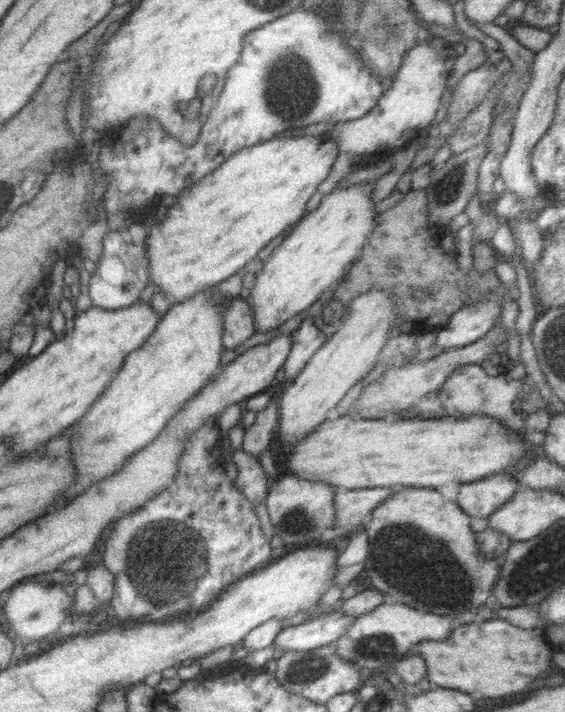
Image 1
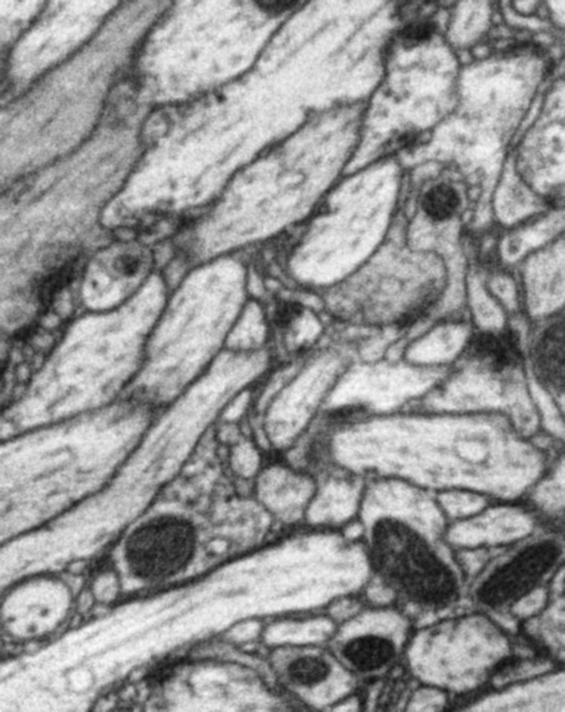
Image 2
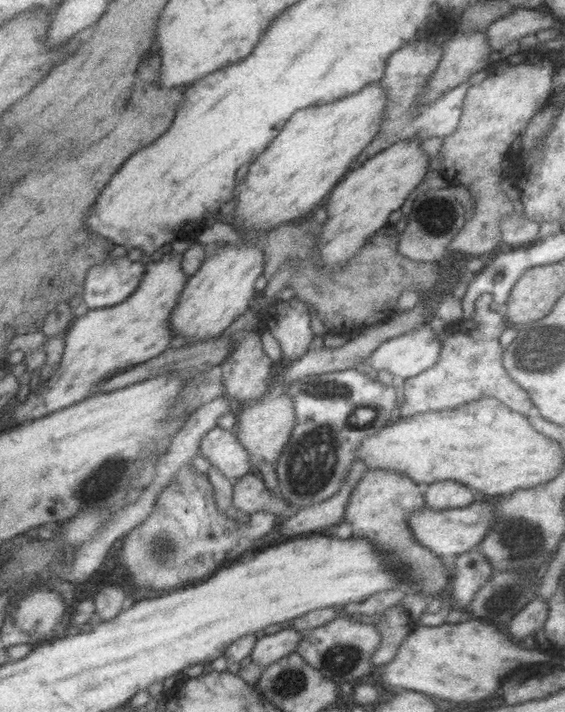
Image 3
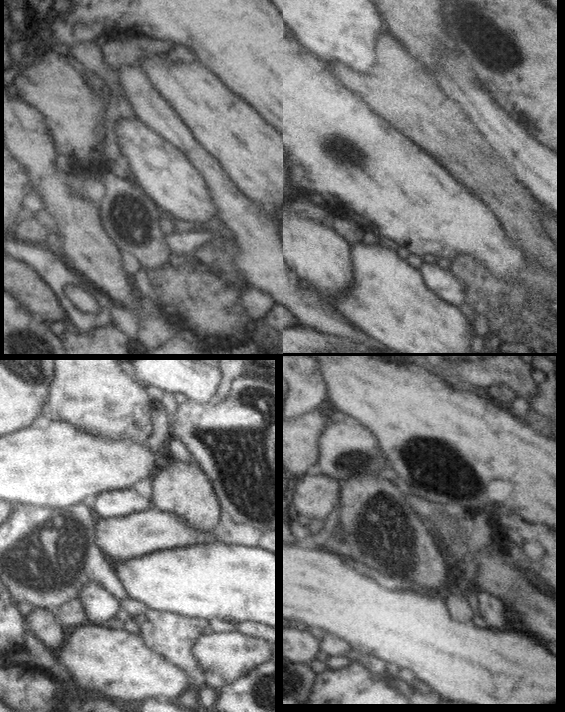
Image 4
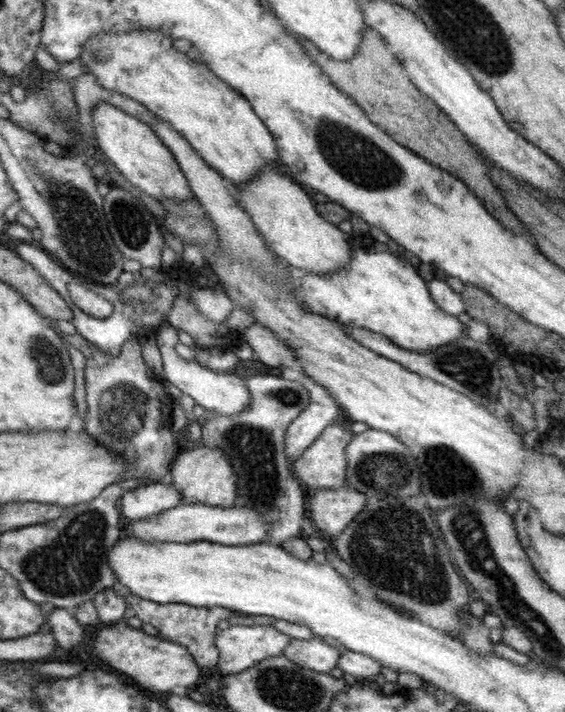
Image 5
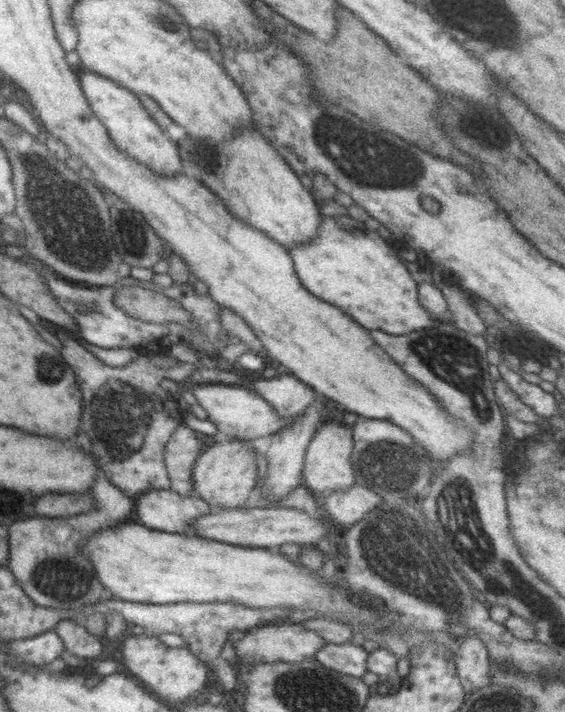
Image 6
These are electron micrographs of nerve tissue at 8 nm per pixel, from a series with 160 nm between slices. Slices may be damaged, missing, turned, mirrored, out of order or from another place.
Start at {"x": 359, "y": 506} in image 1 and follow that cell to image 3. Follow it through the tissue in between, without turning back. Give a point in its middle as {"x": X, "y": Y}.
{"x": 309, "y": 520}

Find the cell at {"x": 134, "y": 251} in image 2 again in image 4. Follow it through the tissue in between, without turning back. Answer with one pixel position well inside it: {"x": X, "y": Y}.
{"x": 444, "y": 283}

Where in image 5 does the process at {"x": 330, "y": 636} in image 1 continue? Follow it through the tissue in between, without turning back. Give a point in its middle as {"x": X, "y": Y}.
{"x": 313, "y": 654}

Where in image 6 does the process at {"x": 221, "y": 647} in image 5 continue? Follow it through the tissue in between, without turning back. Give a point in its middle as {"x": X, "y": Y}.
{"x": 294, "y": 644}

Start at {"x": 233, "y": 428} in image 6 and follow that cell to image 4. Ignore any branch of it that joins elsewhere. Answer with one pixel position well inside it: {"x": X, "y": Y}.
{"x": 164, "y": 367}

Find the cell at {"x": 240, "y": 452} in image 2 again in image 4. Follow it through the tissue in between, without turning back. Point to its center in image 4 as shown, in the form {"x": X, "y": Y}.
{"x": 344, "y": 449}

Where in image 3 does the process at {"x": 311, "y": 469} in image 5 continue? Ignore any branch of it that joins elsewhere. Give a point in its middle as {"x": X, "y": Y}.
{"x": 262, "y": 430}

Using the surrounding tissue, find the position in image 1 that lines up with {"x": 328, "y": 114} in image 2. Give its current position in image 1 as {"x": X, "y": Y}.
{"x": 325, "y": 115}

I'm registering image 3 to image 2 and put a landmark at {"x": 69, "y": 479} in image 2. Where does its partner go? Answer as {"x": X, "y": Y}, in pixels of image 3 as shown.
{"x": 60, "y": 478}

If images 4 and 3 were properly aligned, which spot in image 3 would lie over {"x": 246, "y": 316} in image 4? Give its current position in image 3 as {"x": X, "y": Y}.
{"x": 317, "y": 311}

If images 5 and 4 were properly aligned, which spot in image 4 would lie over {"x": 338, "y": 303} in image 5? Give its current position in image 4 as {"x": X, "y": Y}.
{"x": 322, "y": 293}

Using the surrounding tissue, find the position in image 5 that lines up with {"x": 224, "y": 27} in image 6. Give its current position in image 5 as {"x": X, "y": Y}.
{"x": 224, "y": 40}

